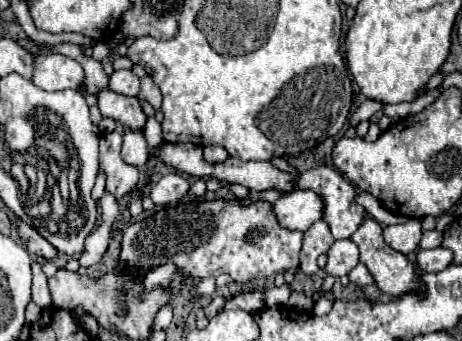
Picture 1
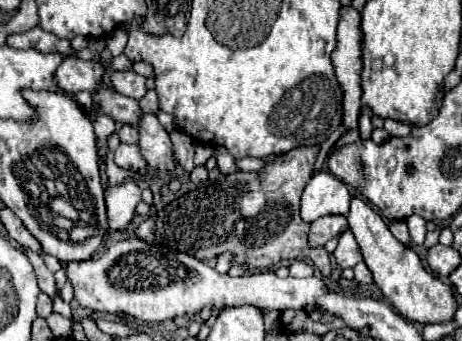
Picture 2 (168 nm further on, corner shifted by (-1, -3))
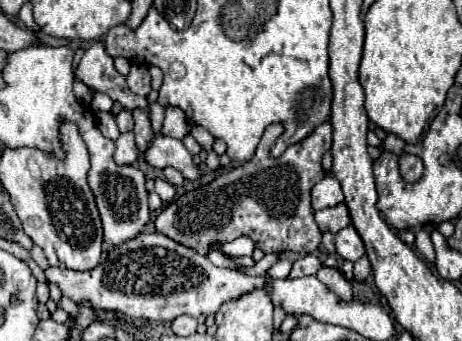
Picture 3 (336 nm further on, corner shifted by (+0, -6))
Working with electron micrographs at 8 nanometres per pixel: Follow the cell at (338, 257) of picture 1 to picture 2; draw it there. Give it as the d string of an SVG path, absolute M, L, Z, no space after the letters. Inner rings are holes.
M343 231L339 237L339 245L335 249L335 261L339 265L339 269L347 269L347 267L355 267L359 261L363 261L359 245L353 237L351 231Z

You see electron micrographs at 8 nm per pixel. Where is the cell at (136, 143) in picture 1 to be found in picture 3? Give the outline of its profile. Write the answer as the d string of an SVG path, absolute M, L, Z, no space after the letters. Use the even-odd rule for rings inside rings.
M122 108L122 112L116 116L116 122L118 122L120 132L124 132L124 130L132 130L132 128L134 128L132 112L130 112L130 110L126 110L126 108Z

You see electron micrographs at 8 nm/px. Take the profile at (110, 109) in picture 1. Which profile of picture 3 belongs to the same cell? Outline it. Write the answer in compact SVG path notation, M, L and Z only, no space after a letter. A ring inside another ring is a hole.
M156 134L152 146L146 150L146 162L154 168L174 166L186 180L198 180L202 170L194 164L192 154L186 150L182 140Z

